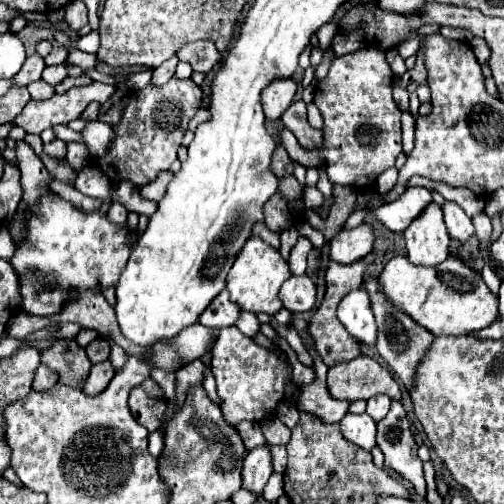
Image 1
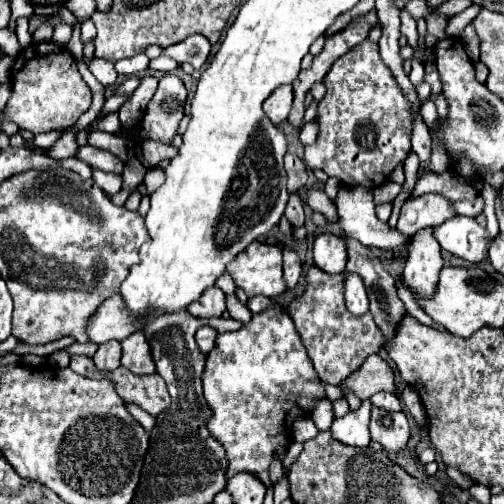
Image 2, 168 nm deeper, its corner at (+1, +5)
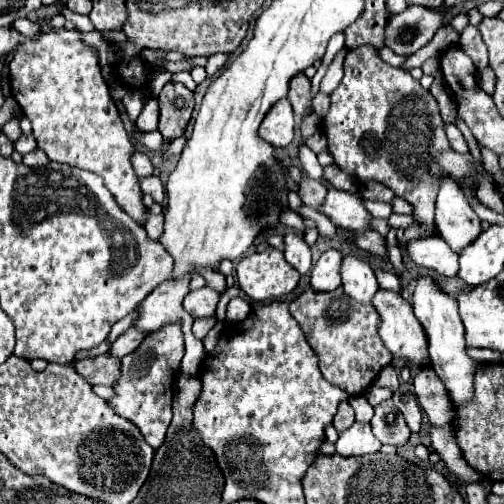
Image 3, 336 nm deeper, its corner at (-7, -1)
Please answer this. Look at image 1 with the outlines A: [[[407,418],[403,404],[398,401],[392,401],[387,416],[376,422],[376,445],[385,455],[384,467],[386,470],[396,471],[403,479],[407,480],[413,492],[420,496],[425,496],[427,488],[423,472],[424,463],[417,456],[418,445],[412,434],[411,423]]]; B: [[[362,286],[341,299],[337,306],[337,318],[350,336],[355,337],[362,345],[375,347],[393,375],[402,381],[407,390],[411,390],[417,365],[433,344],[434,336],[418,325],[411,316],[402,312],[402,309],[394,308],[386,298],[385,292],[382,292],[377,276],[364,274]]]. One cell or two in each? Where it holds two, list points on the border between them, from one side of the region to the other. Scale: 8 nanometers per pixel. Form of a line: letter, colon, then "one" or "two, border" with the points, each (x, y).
A: one
B: two, border (363, 286), (368, 294), (370, 309), (376, 324), (375, 346)

